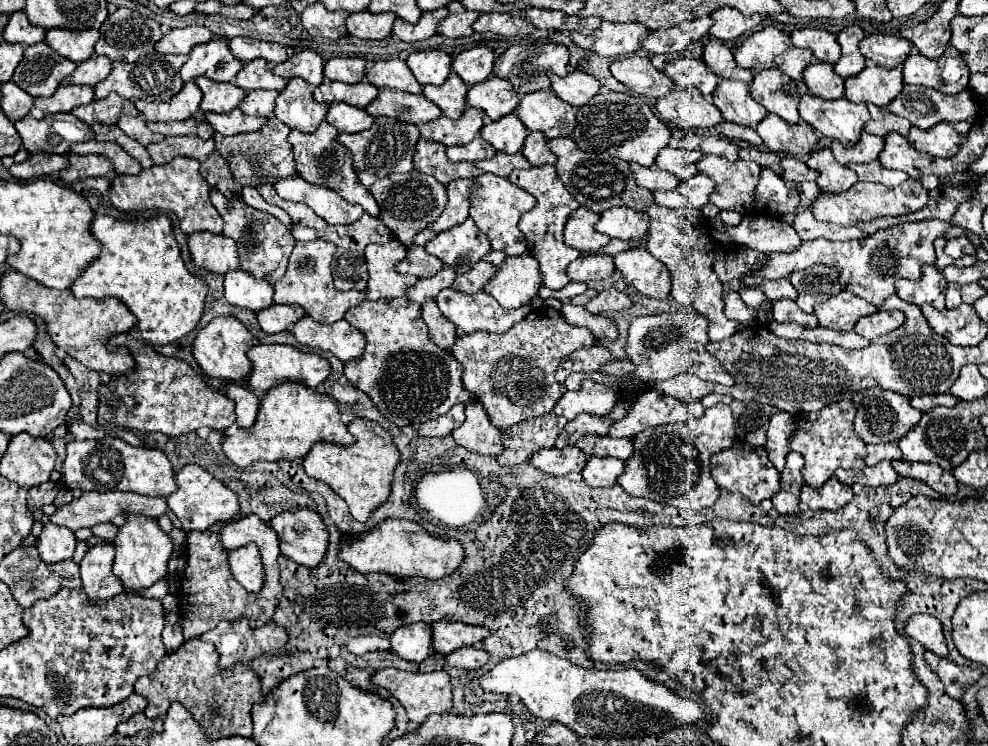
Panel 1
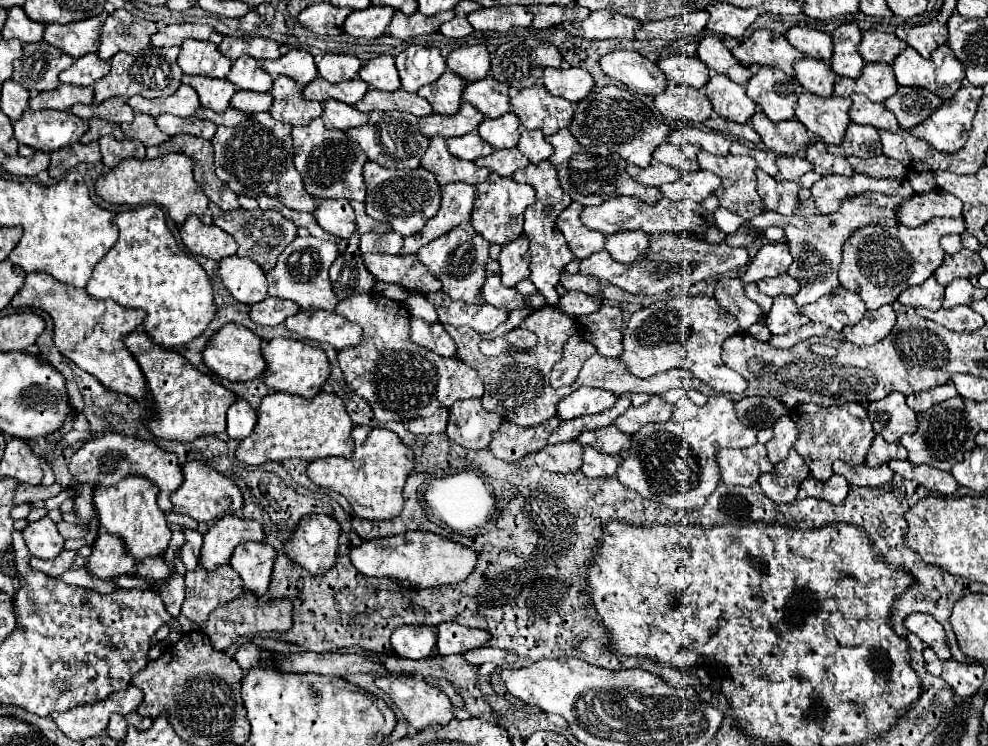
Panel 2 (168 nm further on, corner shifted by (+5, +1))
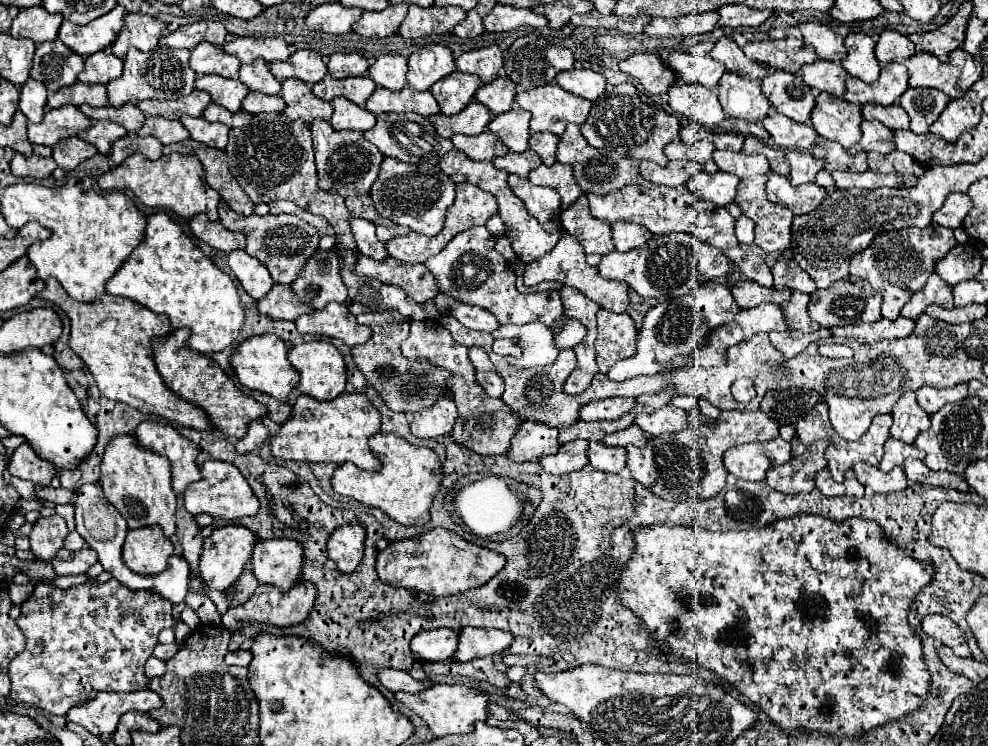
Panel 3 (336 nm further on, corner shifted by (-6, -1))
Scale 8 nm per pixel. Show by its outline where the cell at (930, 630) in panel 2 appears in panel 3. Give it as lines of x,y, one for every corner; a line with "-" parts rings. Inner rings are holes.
926,615
922,619
922,631
926,635
938,639
940,643
952,647
958,657
970,657
972,655
962,629
952,619
948,619
948,617
942,617
942,615

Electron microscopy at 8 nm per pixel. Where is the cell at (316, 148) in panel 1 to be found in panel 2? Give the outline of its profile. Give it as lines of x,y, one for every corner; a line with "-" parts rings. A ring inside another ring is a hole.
313,119
307,127
293,127
293,147
295,147
295,169
303,177
305,191
313,197
347,197
355,201
365,201
365,183
363,183
363,163
367,161
361,147
351,141
343,131
325,129
321,119

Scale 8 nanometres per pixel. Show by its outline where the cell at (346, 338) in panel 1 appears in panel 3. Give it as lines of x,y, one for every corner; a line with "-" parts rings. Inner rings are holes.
328,303
324,309
314,311
310,315
302,315
296,319
298,333
324,335
344,341
348,347
362,345
370,339
372,329
360,325
356,317
346,309
344,303

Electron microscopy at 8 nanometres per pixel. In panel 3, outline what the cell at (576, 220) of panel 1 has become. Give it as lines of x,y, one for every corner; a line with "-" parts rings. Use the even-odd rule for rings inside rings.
580,195
568,209
560,213
560,223
564,231
568,231
580,241
580,245
584,247
584,253
606,255
614,251
612,227
608,221
598,221
590,213
586,195

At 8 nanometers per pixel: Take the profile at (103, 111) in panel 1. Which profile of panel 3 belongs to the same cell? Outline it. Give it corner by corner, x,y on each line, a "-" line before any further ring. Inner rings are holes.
126,103
124,107
120,107
120,109
116,109
116,107
112,107
112,105
108,105
108,107
100,107
100,109
94,109
94,107
90,107
90,105
82,105
82,107
78,107
86,117
90,117
90,119
106,119
106,121
114,121
114,123
118,123
118,125
122,125
124,129
128,129
130,133
134,133
134,131
138,131
142,125
144,125
144,113
136,107
136,105
132,105
132,103

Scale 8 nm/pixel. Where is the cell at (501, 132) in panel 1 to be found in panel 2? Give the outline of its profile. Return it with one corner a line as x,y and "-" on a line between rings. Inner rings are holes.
505,113
497,119
485,119
477,133
495,149
513,149
519,141
519,119
515,119
515,113

